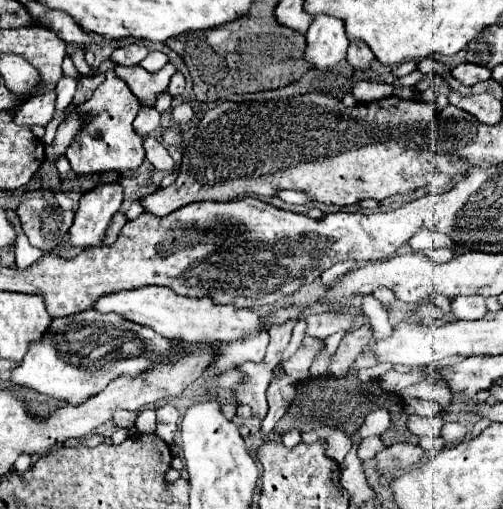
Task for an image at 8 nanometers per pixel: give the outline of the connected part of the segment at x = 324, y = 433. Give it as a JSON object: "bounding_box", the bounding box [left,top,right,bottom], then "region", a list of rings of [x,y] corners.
{"bounding_box":[301,425,351,463],"region":[[[323,425],[323,427],[317,427],[313,431],[305,431],[303,437],[301,437],[303,443],[311,443],[311,441],[317,441],[317,439],[327,441],[327,445],[329,445],[327,455],[337,463],[341,463],[351,449],[351,437],[347,435],[347,431],[343,431],[339,427]]]}

